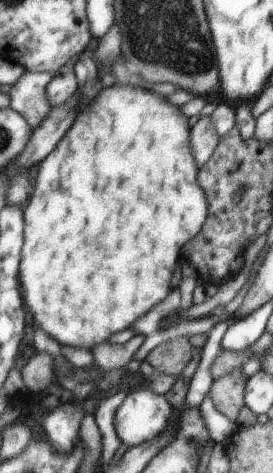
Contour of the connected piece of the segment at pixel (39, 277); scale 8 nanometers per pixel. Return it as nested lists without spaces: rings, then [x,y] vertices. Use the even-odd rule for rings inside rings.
[[[103,84],[97,95],[82,109],[56,146],[36,166],[33,173],[33,193],[24,209],[25,243],[22,251],[20,280],[24,289],[26,305],[32,312],[33,321],[47,333],[53,335],[61,345],[91,345],[105,341],[111,333],[129,328],[132,321],[149,311],[167,295],[167,283],[173,263],[179,255],[179,247],[185,246],[195,237],[206,218],[207,200],[197,179],[197,169],[189,149],[189,127],[187,119],[175,105],[169,105],[161,95],[133,87],[131,84]]]

